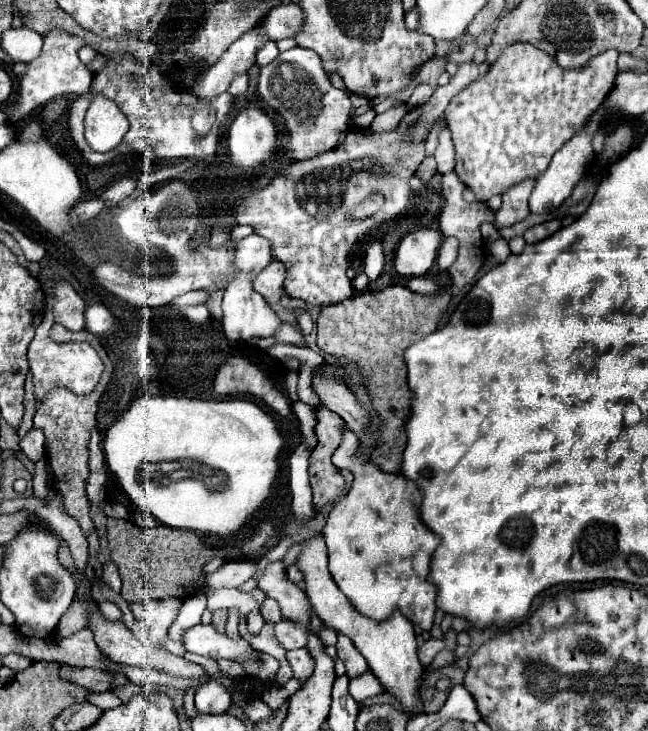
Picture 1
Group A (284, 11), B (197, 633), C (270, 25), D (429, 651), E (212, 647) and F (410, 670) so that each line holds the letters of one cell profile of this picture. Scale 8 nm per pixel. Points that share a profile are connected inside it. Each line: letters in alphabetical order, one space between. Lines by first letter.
A C
B E
D
F

